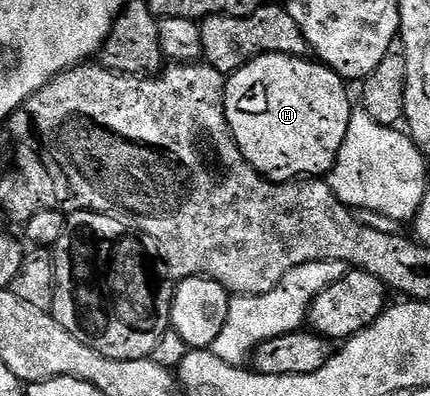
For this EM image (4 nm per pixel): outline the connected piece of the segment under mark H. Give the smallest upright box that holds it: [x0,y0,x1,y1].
[225,54,355,182]

